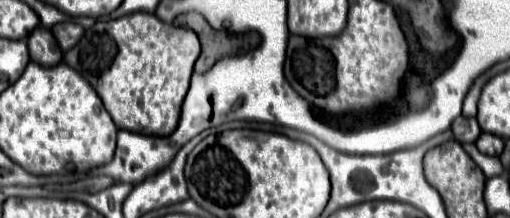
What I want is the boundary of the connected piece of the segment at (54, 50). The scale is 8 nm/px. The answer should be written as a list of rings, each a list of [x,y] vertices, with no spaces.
[[[39,26],[37,30],[33,30],[33,34],[27,38],[27,46],[31,60],[39,62],[41,66],[55,66],[63,60],[63,52],[49,28]]]

